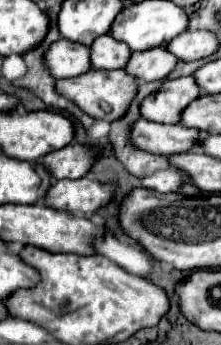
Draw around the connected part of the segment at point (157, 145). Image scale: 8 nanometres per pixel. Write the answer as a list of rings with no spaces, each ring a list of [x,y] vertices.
[[[139,119],[131,125],[131,143],[155,155],[185,153],[193,149],[195,141],[199,141],[201,137],[203,137],[201,131],[187,129],[183,125],[163,125],[151,123],[147,119]]]

